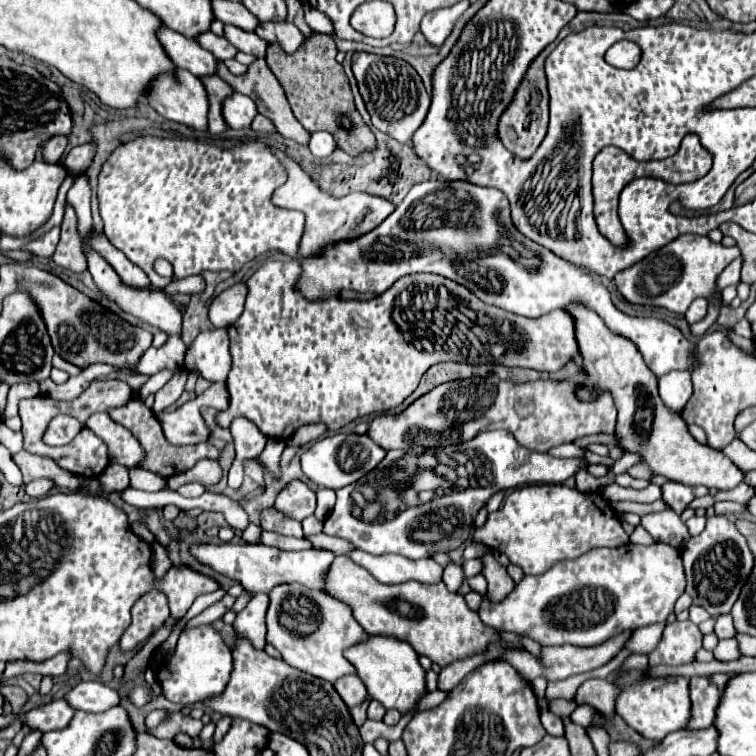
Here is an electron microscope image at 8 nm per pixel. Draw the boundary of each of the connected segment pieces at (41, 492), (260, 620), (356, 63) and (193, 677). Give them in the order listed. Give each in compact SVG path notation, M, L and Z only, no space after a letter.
M42 477L42 479L36 479L36 481L28 483L24 489L26 489L26 493L28 493L30 497L44 497L52 487L56 487L56 485L54 485L54 481L52 481L52 479Z
M250 593L248 605L236 615L234 631L240 639L248 639L258 651L264 651L264 637L266 637L266 609L268 609L268 595L266 593Z
M354 53L352 55L352 71L358 81L360 95L366 103L366 109L372 117L372 125L392 139L400 143L408 143L414 131L424 123L428 107L430 107L430 95L422 85L420 75L414 71L412 65L408 65L402 59L394 57L380 57L372 53Z
M200 625L186 629L180 635L174 655L158 665L156 679L162 687L162 695L168 701L180 705L200 705L226 689L226 681L230 679L232 669L232 651L226 647L220 633L212 625Z

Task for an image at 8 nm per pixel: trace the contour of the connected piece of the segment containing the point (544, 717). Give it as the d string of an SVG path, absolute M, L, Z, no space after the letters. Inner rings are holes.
M546 709L540 714L540 721L542 726L550 735L560 737L564 735L564 725L562 725L562 720L553 715L553 713Z

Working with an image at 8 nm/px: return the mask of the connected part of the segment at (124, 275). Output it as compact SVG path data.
M92 233L92 245L104 255L104 259L114 267L114 271L120 275L120 279L128 285L134 287L148 287L150 281L146 277L146 273L142 273L142 269L138 269L134 263L130 263L122 251L118 251L116 247L112 247L104 235L96 235Z

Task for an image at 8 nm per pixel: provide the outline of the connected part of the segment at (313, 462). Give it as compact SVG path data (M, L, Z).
M336 433L332 437L318 439L308 451L302 453L302 471L310 481L314 481L318 487L328 487L328 489L342 489L350 483L356 483L360 477L370 473L382 459L386 457L386 451L378 447L368 435L346 435L346 433Z

